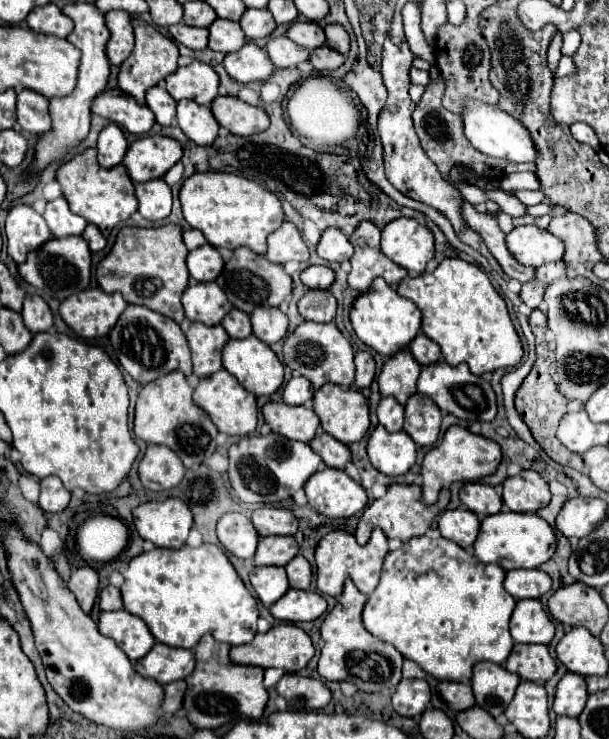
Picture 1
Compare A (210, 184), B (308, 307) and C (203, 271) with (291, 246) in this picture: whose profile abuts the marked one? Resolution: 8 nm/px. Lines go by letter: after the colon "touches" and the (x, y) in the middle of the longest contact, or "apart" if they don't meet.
A: touches (267, 238)
B: apart
C: apart

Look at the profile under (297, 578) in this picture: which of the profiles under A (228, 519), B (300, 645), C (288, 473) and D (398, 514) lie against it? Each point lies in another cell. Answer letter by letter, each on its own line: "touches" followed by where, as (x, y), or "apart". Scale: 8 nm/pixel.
A: apart
B: apart
C: apart
D: apart

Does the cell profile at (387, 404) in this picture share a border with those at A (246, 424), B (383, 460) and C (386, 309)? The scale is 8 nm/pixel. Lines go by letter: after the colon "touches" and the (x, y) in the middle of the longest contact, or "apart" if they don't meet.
A: apart
B: touches (389, 431)
C: apart

